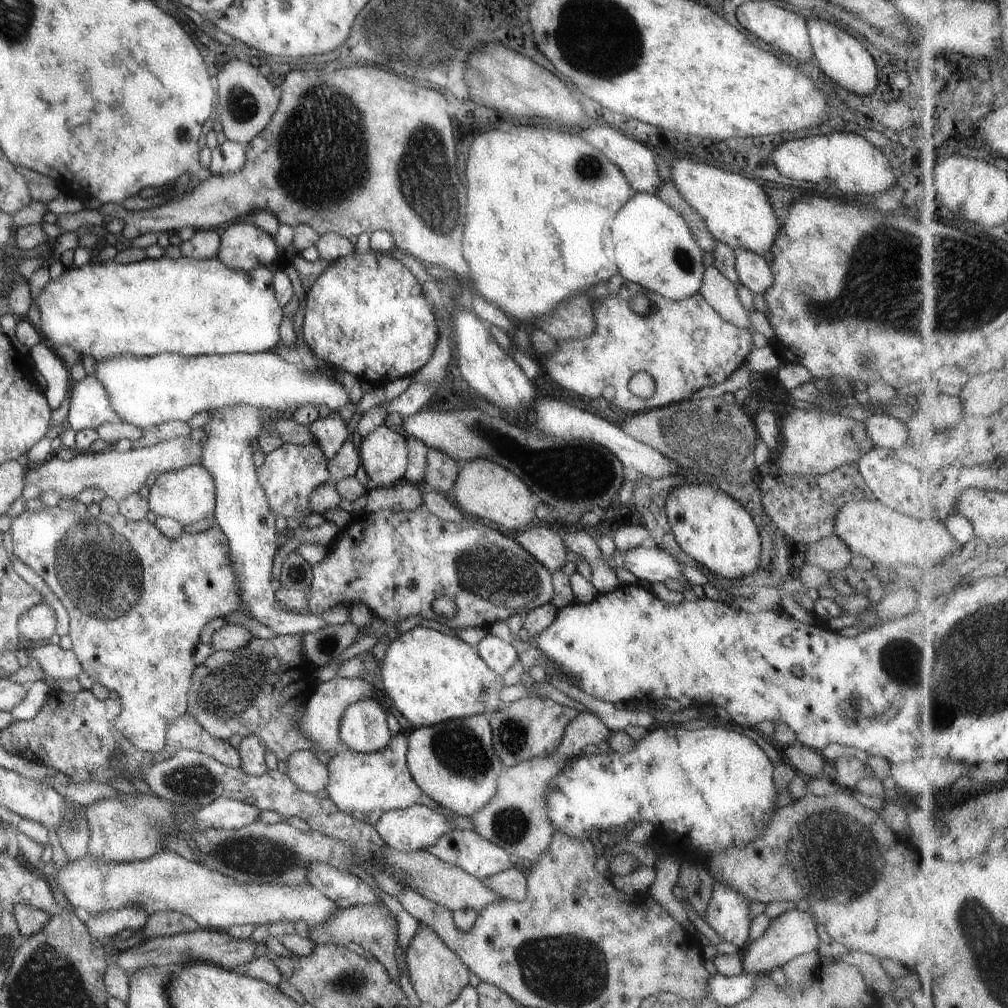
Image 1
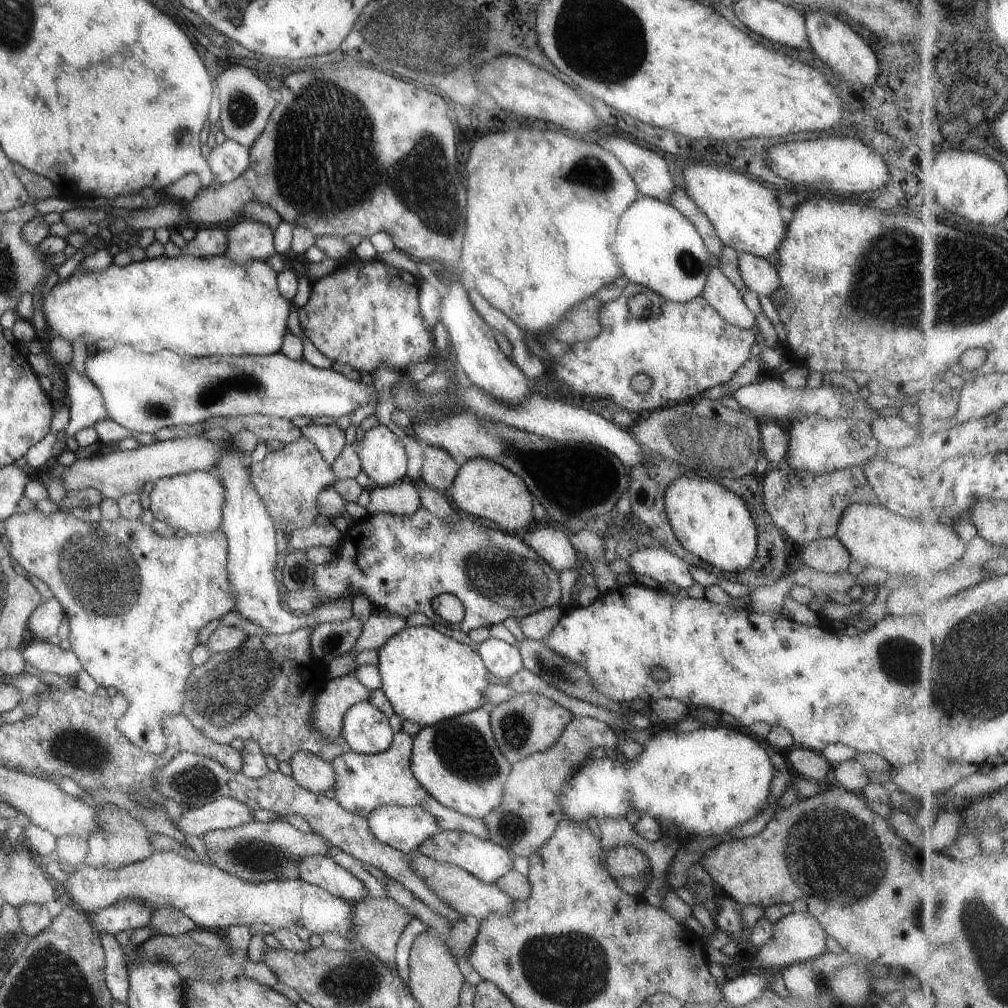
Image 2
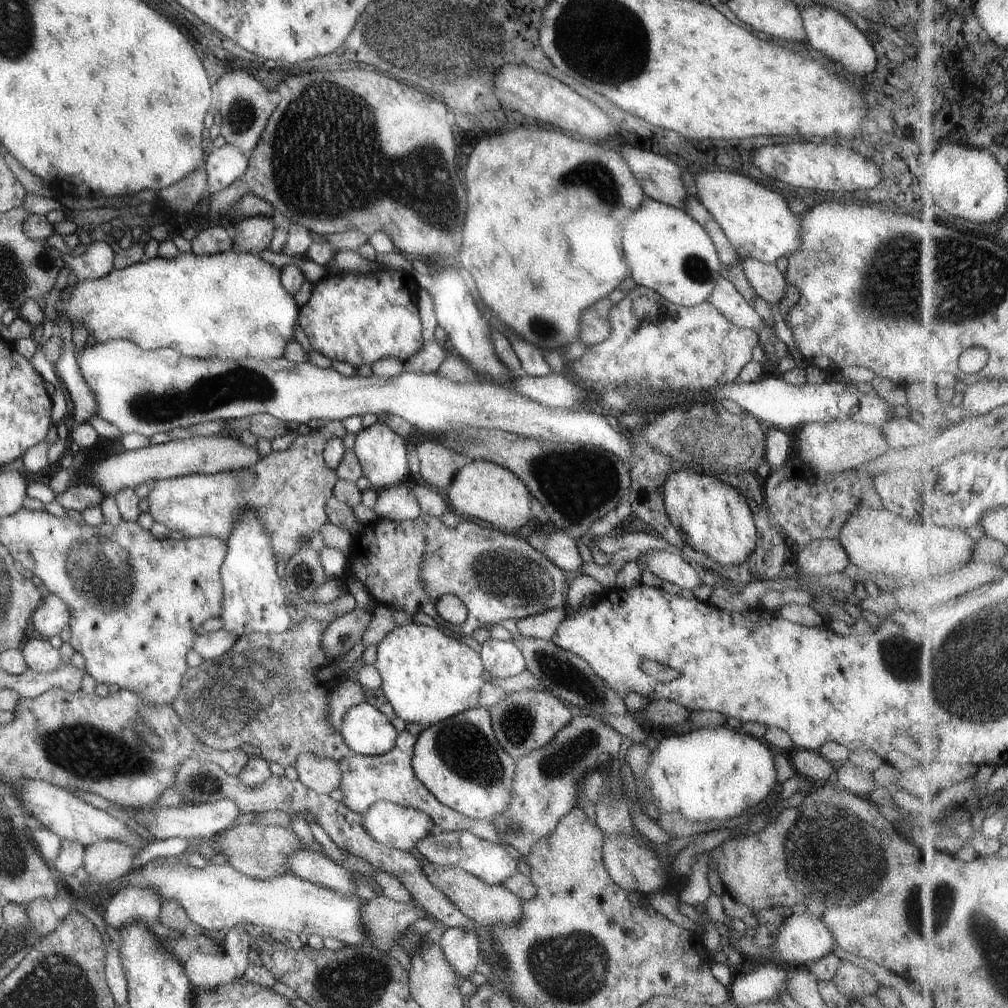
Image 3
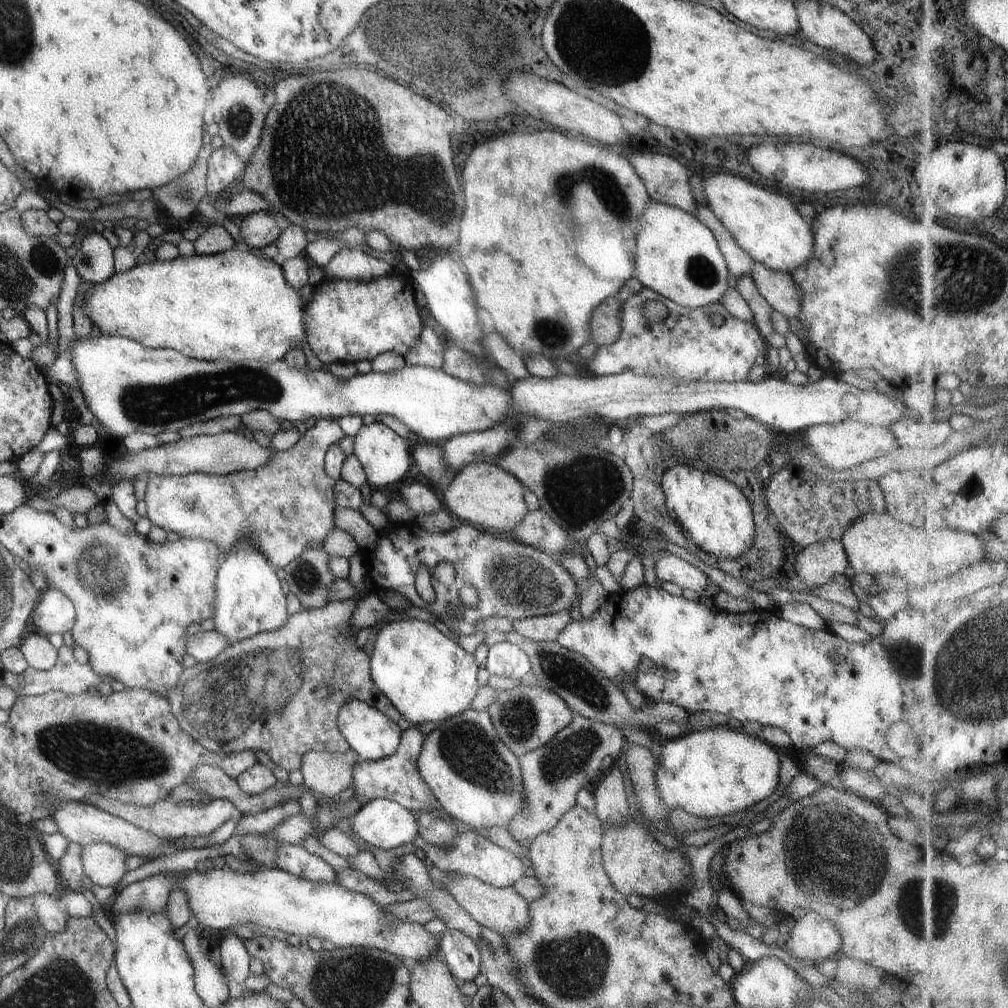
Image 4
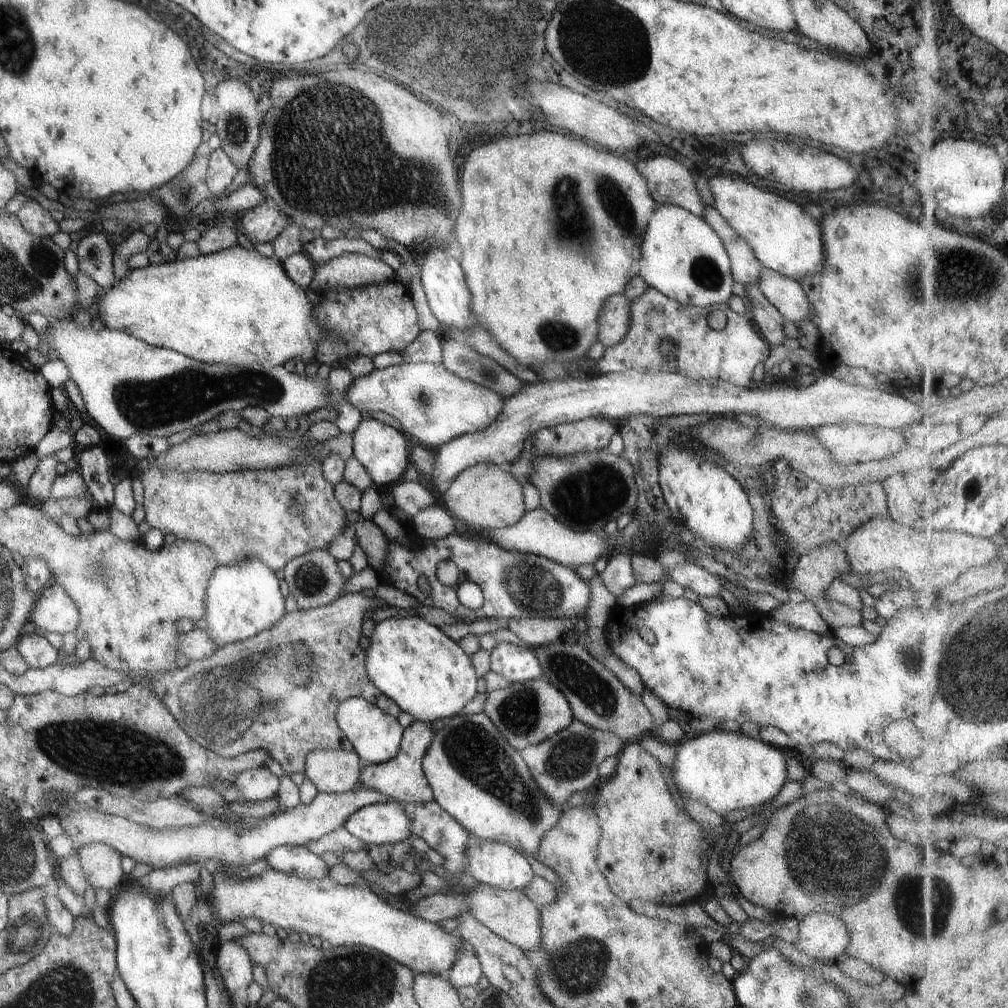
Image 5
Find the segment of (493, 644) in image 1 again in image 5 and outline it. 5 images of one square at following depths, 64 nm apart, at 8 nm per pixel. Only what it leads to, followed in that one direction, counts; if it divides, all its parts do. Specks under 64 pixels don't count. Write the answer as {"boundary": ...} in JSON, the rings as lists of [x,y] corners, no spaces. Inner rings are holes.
{"boundary":[[[504,641],[489,652],[489,671],[504,676],[509,683],[541,678],[537,656],[521,645]]]}

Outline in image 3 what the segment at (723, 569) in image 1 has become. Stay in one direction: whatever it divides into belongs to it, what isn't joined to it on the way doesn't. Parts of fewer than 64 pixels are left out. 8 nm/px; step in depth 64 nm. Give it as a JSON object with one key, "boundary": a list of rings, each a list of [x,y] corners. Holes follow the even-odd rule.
{"boundary":[[[675,470],[665,478],[663,494],[667,518],[689,548],[721,566],[735,566],[751,556],[755,526],[745,498],[735,488],[705,474]]]}

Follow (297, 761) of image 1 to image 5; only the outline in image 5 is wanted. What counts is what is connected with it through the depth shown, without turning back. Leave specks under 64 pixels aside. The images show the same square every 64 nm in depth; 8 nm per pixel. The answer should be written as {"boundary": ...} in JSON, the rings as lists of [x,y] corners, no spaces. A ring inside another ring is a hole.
{"boundary":[[[317,749],[306,754],[302,775],[315,786],[317,793],[341,794],[358,783],[363,765],[354,750]]]}

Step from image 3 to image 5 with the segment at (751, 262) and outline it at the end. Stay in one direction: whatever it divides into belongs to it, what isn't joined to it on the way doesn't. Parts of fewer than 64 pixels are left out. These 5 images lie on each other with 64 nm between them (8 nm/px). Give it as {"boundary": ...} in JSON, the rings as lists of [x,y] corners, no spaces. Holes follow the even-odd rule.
{"boundary":[[[764,267],[757,280],[757,286],[784,320],[791,320],[797,325],[801,320],[811,318],[811,302],[805,298],[802,285],[793,278]]]}

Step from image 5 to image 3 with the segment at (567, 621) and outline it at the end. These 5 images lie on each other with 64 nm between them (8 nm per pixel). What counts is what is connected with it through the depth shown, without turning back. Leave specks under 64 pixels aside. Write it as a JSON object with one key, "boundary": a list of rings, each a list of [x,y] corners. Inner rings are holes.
{"boundary":[[[561,607],[521,617],[516,620],[517,633],[525,638],[549,640],[565,616],[565,607]]]}

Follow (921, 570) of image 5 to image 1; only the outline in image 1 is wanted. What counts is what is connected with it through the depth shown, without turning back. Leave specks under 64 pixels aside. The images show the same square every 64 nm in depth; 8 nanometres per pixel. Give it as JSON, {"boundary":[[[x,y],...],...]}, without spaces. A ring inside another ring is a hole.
{"boundary":[[[849,501],[839,506],[835,512],[833,526],[835,536],[849,548],[854,555],[860,554],[883,566],[925,566],[925,564],[948,564],[959,554],[963,545],[953,538],[943,521],[934,519],[917,519],[905,516],[901,512],[883,506],[879,501]]]}

